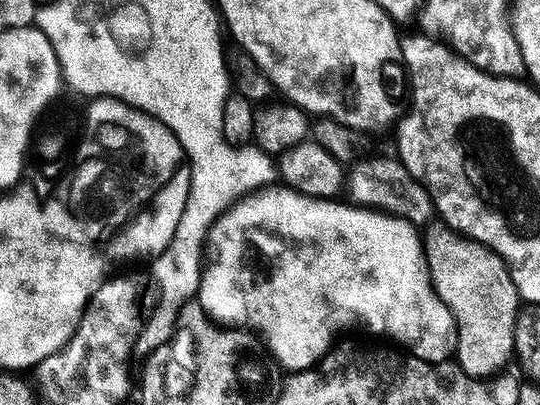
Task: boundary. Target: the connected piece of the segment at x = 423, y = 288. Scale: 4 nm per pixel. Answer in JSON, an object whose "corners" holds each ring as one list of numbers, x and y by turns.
{"corners":[[280,185,252,196,239,200,220,218,211,234,212,251,214,247,214,263,207,262,202,273,202,284,198,287,197,300,210,314,211,319,231,327,249,329,260,333,260,338,268,348,269,354,276,360,279,368,287,372,306,371,319,363,322,358,335,346,341,331,350,331,353,327,363,327,374,335,383,335,386,339,395,339,399,348,405,349,409,354,420,357,429,363,444,363,452,355,452,332,455,328,454,318,434,292,430,284,430,270,426,264,426,253,423,240,416,232,415,224,406,219,398,219,395,215,379,213,349,202,335,201,334,199,313,199,299,191,291,191,289,187]]}

